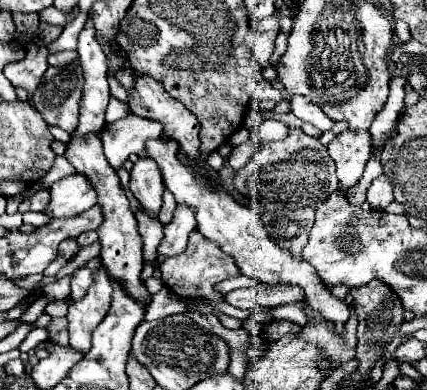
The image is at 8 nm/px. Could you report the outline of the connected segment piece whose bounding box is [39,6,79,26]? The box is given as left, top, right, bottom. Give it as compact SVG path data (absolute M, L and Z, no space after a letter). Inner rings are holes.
M51 6L51 8L47 8L47 10L43 10L41 14L39 14L39 18L41 18L41 22L49 22L49 24L61 24L61 26L65 26L67 22L71 22L73 20L73 16L77 16L79 14L79 10L75 8L73 10L73 14L69 14L69 18L67 18L67 14L63 14L61 10L57 10L55 6Z

